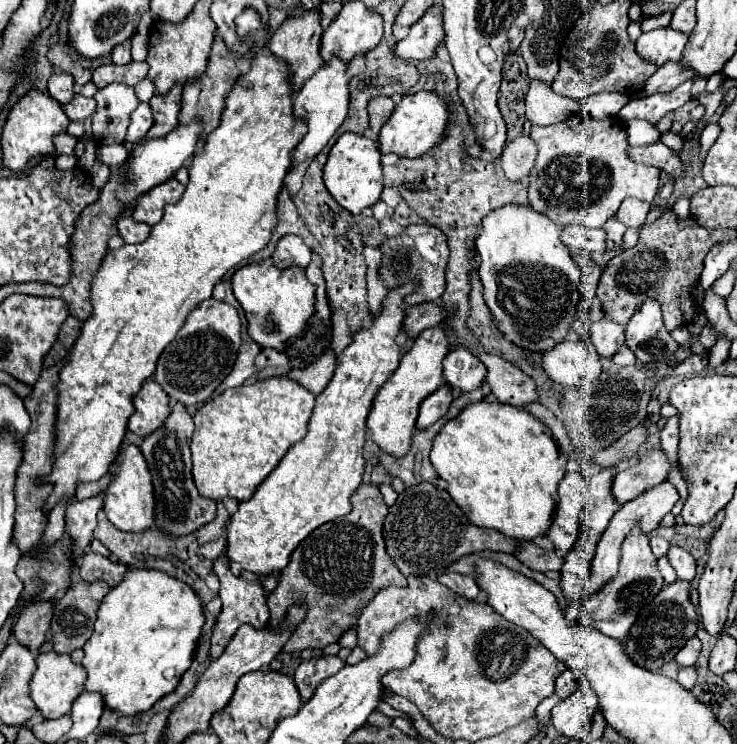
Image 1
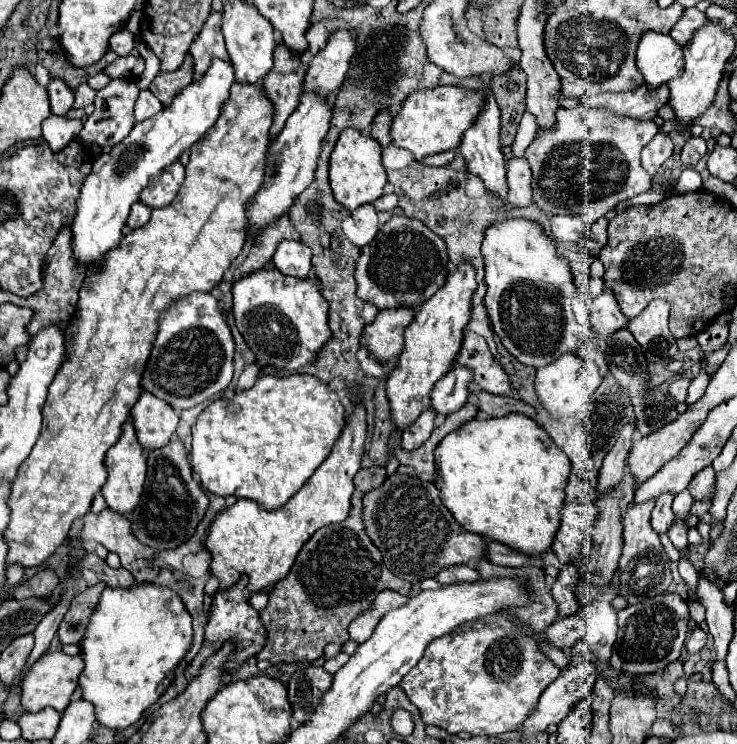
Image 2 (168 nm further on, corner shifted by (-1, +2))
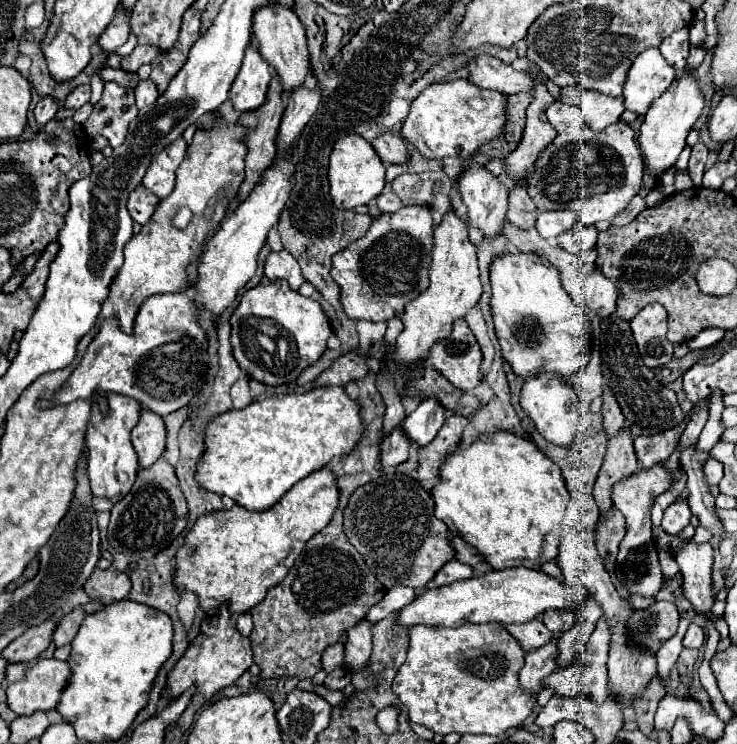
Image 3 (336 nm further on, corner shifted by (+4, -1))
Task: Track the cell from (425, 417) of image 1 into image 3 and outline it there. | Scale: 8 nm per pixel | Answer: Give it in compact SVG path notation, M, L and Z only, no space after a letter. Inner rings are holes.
M395 429L389 437L385 437L385 441L381 443L381 467L387 469L387 467L397 467L401 465L403 461L407 461L409 457L409 449L411 449L411 443L409 439L405 437L403 431Z

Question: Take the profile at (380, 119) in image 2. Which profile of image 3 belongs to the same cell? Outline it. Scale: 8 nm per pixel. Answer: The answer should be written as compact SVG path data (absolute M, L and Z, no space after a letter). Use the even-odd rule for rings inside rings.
M383 133L373 141L373 149L385 163L395 163L395 165L405 165L411 157L407 143L403 141L401 135L397 133Z

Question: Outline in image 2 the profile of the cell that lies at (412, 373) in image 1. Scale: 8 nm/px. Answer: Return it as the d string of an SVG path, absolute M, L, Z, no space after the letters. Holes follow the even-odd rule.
M466 262L458 264L458 268L446 278L446 284L436 292L422 308L416 312L414 322L410 328L406 328L406 344L400 354L398 366L388 374L386 382L386 398L390 402L390 420L398 432L404 432L410 428L410 424L430 408L430 394L434 390L434 384L450 370L454 364L460 346L464 328L470 320L470 306L472 306L472 294L476 290L474 280L474 268Z

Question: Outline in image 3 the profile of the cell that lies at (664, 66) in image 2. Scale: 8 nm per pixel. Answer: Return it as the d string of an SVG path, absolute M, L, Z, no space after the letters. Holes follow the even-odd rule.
M645 49L635 57L623 87L625 109L645 115L653 101L673 83L675 71L669 67L659 49Z

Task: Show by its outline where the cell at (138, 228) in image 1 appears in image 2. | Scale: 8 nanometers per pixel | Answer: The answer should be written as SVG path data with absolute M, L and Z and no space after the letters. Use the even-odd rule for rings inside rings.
M136 202L134 204L134 208L132 208L132 212L130 212L130 216L128 216L128 226L130 228L140 228L140 226L144 226L148 220L150 220L150 208L146 208L142 202Z

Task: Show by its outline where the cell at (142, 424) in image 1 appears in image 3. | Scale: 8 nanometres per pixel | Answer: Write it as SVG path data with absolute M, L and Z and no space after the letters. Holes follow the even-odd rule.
M143 409L137 427L133 427L131 439L139 457L139 467L151 467L153 461L157 461L165 449L163 419L157 413Z

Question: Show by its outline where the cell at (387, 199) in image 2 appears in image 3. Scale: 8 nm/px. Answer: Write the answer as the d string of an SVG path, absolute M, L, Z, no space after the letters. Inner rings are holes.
M387 187L387 189L383 189L383 193L379 195L377 205L381 207L383 213L395 213L395 211L401 209L401 199Z

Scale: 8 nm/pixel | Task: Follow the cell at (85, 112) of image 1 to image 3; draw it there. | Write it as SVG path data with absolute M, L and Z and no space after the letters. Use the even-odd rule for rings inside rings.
M81 85L81 87L73 89L73 91L67 95L65 107L69 107L69 109L79 109L81 105L85 105L85 103L89 101L89 97L91 97L91 85Z

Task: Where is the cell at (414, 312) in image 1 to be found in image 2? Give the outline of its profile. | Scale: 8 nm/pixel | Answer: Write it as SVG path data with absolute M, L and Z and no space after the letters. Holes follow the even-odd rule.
M414 308L380 310L376 320L364 328L362 344L366 344L382 362L398 356L404 348L404 330L410 326L414 316Z

